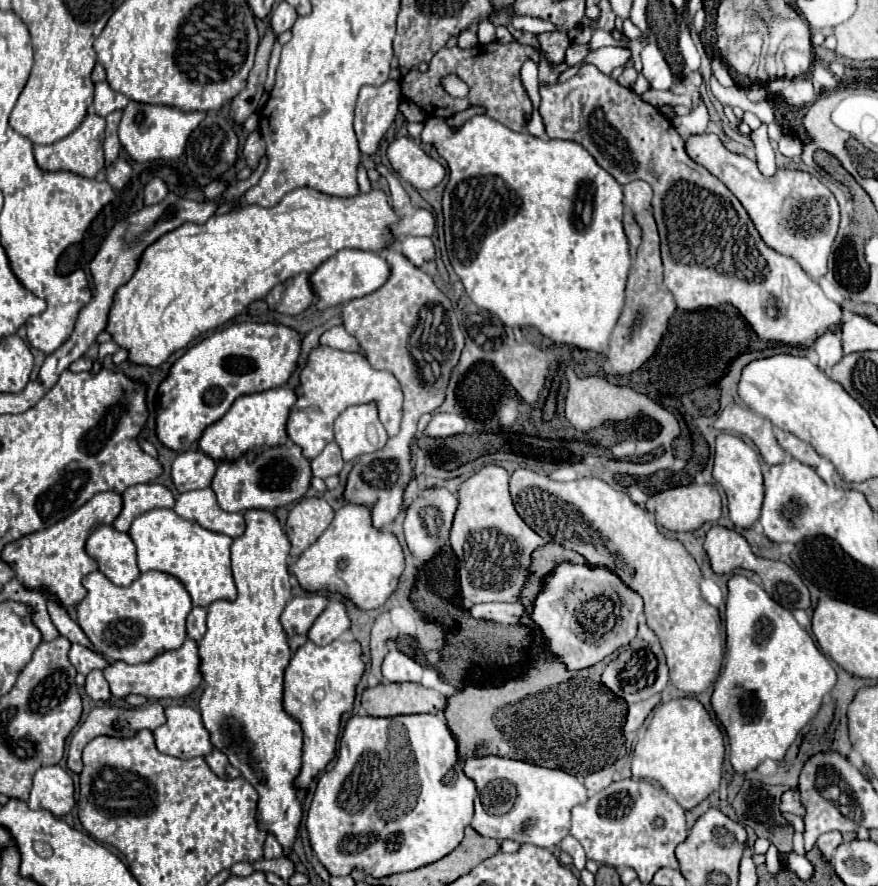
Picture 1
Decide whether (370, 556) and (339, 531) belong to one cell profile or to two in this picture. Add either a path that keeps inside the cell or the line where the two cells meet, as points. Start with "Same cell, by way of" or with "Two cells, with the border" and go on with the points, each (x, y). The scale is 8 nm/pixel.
Same cell, by way of (366, 556)

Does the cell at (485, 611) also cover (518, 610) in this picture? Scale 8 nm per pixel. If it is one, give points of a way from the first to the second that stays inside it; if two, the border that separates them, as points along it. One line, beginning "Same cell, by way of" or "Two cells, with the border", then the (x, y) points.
Same cell, by way of (492, 606)

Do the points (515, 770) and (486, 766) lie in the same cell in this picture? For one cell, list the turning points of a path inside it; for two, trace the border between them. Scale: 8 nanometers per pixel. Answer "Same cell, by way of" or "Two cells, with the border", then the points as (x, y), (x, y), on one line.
Same cell, by way of (492, 763)

